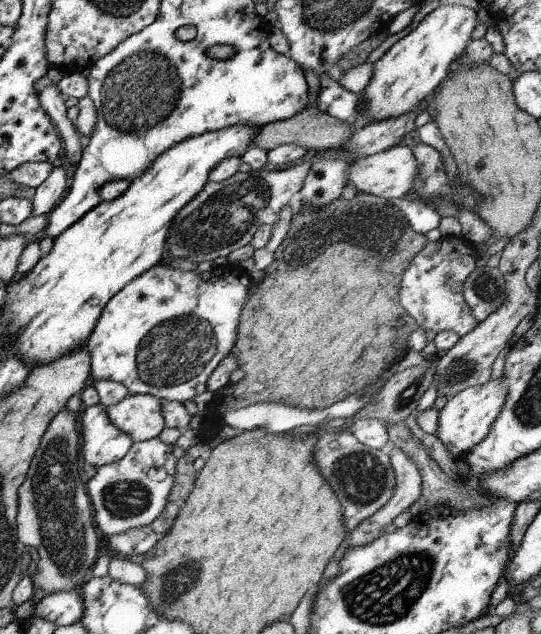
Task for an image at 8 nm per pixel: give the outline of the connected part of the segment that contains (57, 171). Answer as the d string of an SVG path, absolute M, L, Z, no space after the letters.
M60 161L57 162L50 176L38 188L35 188L35 193L31 200L32 217L48 215L64 196L63 194L67 190L66 184L68 184L65 169L65 164Z

